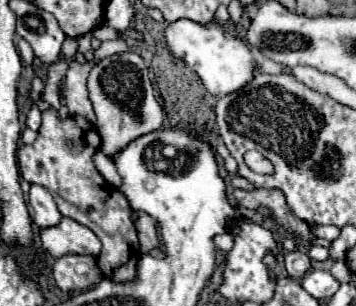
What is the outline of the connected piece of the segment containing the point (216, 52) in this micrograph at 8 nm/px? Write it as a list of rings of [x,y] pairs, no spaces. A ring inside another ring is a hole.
[[[178,19],[166,27],[164,39],[170,55],[184,59],[186,65],[198,73],[200,81],[214,97],[224,97],[232,91],[238,91],[254,79],[254,57],[250,47],[238,35],[226,33],[220,23],[200,25],[190,19]]]

